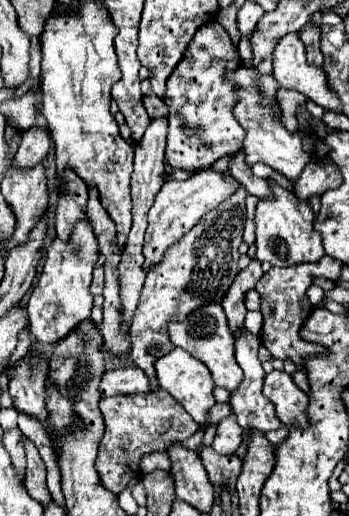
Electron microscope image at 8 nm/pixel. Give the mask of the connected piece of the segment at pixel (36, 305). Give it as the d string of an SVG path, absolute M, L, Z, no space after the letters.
M78 220L66 242L60 240L58 236L52 238L52 244L46 250L42 274L28 300L30 332L36 336L38 342L54 344L62 336L66 336L66 332L70 332L70 328L74 328L78 322L90 318L92 294L88 288L92 282L92 270L96 258L98 258L98 244L94 240L94 232L88 220Z

